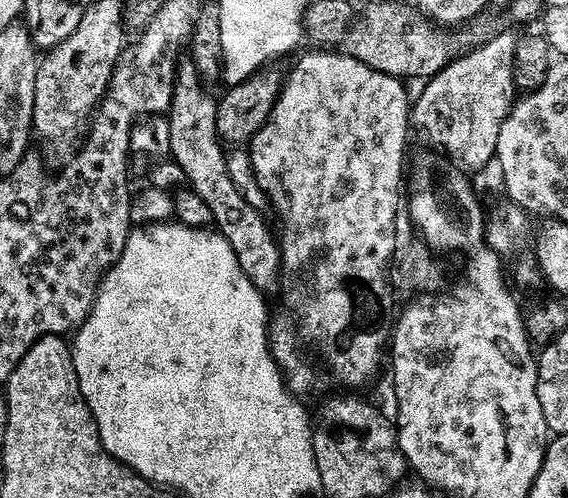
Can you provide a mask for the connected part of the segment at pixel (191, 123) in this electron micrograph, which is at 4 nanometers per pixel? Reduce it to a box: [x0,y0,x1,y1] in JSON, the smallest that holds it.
[167,60,281,292]

